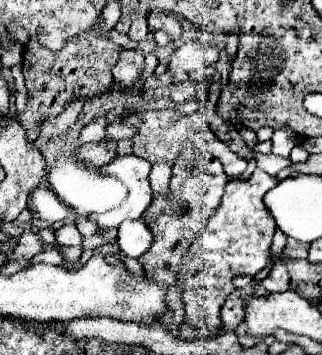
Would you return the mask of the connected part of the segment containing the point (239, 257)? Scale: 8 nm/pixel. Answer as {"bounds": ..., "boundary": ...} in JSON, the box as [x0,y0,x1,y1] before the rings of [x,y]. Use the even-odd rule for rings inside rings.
{"bounds":[176,168,278,328],"boundary":[[[260,168],[248,180],[230,180],[224,188],[220,206],[210,216],[206,228],[192,242],[190,250],[182,258],[176,286],[182,294],[182,304],[186,320],[198,328],[220,328],[220,308],[226,296],[236,288],[232,280],[236,276],[254,278],[266,268],[266,260],[272,258],[270,244],[276,232],[272,220],[268,220],[268,210],[264,208],[264,196],[278,182]]]}

